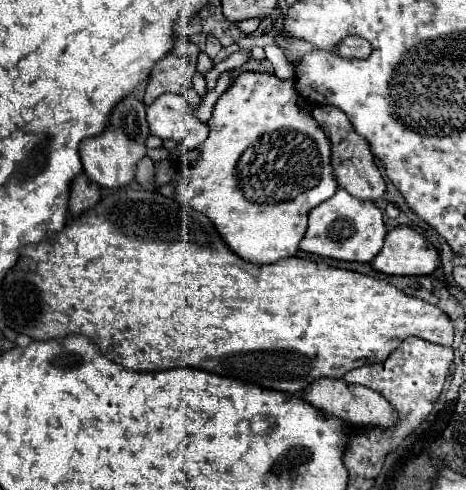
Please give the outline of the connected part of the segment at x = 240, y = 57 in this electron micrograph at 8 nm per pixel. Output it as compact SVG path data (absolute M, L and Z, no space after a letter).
M240 49L238 53L234 53L234 55L230 55L228 59L224 59L224 61L220 61L220 63L216 63L216 67L208 73L208 81L206 81L206 87L212 91L214 87L216 87L216 77L220 75L220 73L224 73L224 71L230 71L230 69L236 69L236 67L240 67L246 59L250 59L250 51L248 49Z

